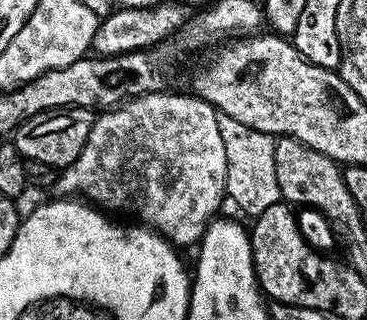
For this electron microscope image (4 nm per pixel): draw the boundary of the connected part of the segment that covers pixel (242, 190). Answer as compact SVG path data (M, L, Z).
M217 112L217 128L221 131L221 143L225 143L226 196L229 201L232 201L237 208L244 209L251 219L259 217L261 211L265 211L265 207L280 204L277 169L273 163L276 138L265 131L245 127L245 123L237 123L237 119L220 112Z

